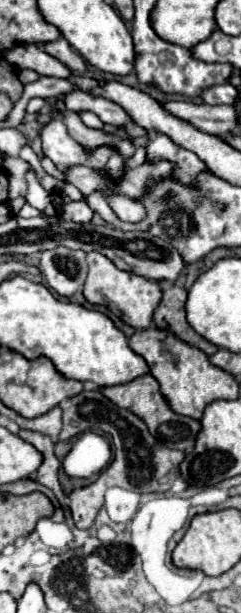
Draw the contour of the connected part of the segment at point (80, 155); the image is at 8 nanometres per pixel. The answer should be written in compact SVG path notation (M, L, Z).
M53 118L43 130L41 130L41 148L47 158L53 160L53 164L59 170L69 170L71 166L89 166L103 170L109 156L113 154L111 146L99 146L99 150L83 150L79 142L75 142L63 120Z

